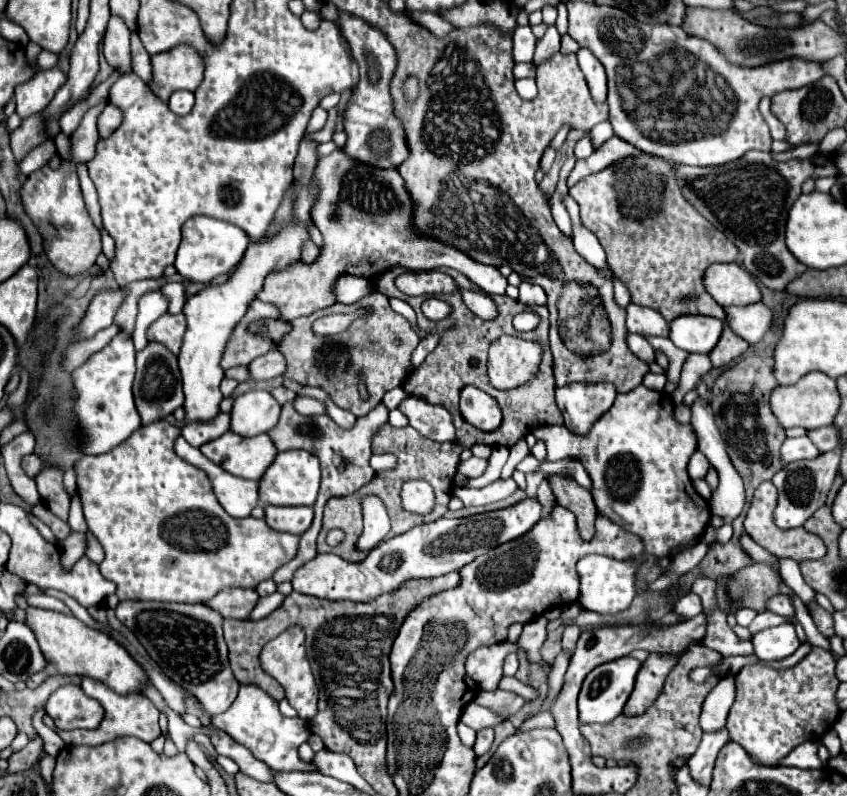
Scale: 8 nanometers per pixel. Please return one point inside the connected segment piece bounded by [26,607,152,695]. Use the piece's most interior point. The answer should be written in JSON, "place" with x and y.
{"place":[72,648]}

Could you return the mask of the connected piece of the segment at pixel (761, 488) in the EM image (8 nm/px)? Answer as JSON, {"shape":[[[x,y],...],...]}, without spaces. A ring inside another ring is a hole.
{"shape":[[[772,481],[760,483],[756,487],[756,491],[754,491],[752,503],[750,503],[746,519],[744,519],[744,529],[750,533],[750,537],[758,545],[762,545],[766,551],[776,555],[778,559],[794,559],[798,563],[806,561],[806,559],[822,559],[826,555],[826,545],[824,545],[824,541],[818,535],[806,531],[804,527],[794,527],[794,529],[780,529],[780,527],[776,527],[776,523],[774,523],[776,503],[778,503],[778,491],[772,485]]]}

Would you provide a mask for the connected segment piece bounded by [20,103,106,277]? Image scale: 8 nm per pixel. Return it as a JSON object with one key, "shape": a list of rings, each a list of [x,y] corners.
{"shape":[[[98,103],[84,113],[78,129],[70,135],[70,147],[72,147],[70,159],[62,159],[58,169],[50,169],[48,165],[44,165],[42,169],[30,173],[20,191],[24,211],[42,235],[42,245],[48,261],[54,265],[58,273],[68,277],[88,273],[90,267],[96,263],[96,257],[102,253],[100,231],[94,227],[84,207],[80,179],[78,179],[78,165],[88,163],[96,153],[96,143],[98,143],[96,119],[104,107],[106,103]]]}

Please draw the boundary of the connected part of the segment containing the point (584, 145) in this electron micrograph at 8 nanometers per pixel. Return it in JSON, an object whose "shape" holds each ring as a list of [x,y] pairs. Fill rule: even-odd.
{"shape":[[[586,135],[584,139],[580,139],[580,141],[576,143],[574,155],[576,155],[576,159],[586,159],[586,157],[592,155],[592,151],[594,151],[594,149],[590,149],[590,137]]]}

